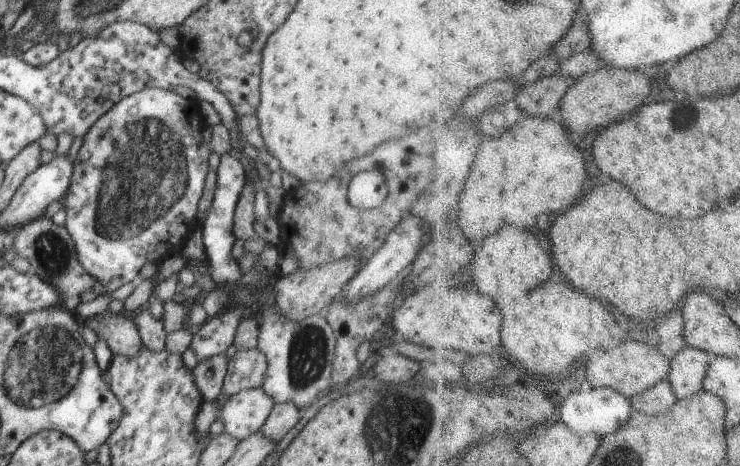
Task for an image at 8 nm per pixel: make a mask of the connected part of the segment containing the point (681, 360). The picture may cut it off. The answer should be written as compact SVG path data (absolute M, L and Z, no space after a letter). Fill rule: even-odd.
M692 346L676 356L668 380L673 382L680 400L692 398L705 390L705 380L714 357L710 352Z

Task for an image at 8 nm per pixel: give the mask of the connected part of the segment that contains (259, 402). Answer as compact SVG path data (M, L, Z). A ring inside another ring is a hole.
M262 387L244 389L232 395L221 412L224 433L242 440L260 431L274 405L273 398Z

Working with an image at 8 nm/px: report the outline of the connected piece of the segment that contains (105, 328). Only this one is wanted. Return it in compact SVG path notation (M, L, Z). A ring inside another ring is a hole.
M123 313L98 314L82 319L81 324L91 328L98 338L103 338L113 355L133 357L143 346L135 322Z

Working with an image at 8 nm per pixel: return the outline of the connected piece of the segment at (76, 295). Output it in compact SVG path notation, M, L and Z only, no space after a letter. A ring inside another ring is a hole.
M38 217L30 224L22 227L15 234L13 240L16 254L26 258L31 264L31 271L42 277L46 282L53 284L63 298L61 306L74 313L81 300L81 292L92 290L97 279L87 274L77 259L75 244L65 226L56 225L51 218Z

